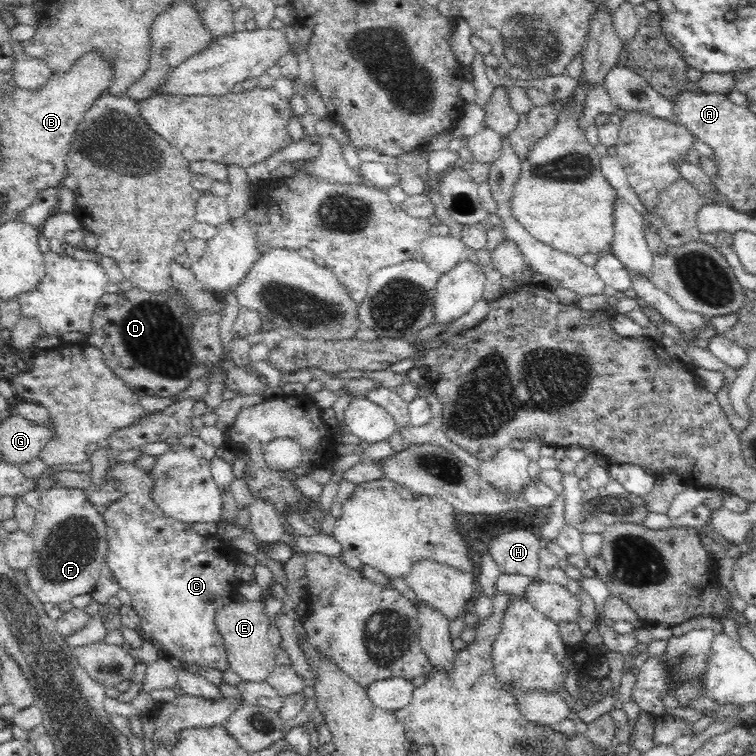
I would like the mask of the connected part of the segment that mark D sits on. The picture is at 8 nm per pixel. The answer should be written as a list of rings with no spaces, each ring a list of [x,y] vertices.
[[[175,283],[177,293],[170,297],[166,293],[152,293],[131,287],[128,291],[119,291],[116,296],[104,294],[96,306],[92,332],[88,334],[85,344],[102,352],[104,363],[118,379],[124,382],[139,397],[172,397],[180,395],[192,380],[203,378],[212,370],[216,363],[224,358],[224,346],[220,338],[219,322],[223,312],[196,312],[196,318],[189,318],[193,307],[188,304],[184,294],[180,293]]]

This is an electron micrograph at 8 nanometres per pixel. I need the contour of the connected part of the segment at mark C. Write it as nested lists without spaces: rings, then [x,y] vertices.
[[[110,462],[110,468],[108,468],[108,484],[107,487],[117,488],[123,495],[103,506],[100,513],[103,516],[106,532],[107,532],[107,553],[105,558],[105,564],[112,571],[115,581],[120,585],[120,589],[128,591],[130,597],[132,597],[131,607],[138,613],[141,620],[142,632],[144,632],[147,640],[152,640],[158,647],[166,648],[171,658],[179,665],[186,669],[192,670],[192,672],[200,673],[200,668],[197,666],[206,666],[206,668],[217,668],[220,671],[229,669],[229,662],[227,661],[227,650],[223,643],[222,635],[218,632],[215,625],[215,614],[217,609],[225,607],[227,604],[232,603],[237,596],[237,589],[240,581],[236,579],[234,570],[236,570],[236,564],[238,564],[238,558],[236,558],[236,552],[232,552],[230,544],[222,541],[215,536],[203,536],[197,534],[190,523],[184,523],[174,518],[170,518],[162,512],[160,505],[154,502],[152,499],[152,486],[154,486],[154,479],[150,475],[150,470],[142,469],[135,464],[128,462]]]

